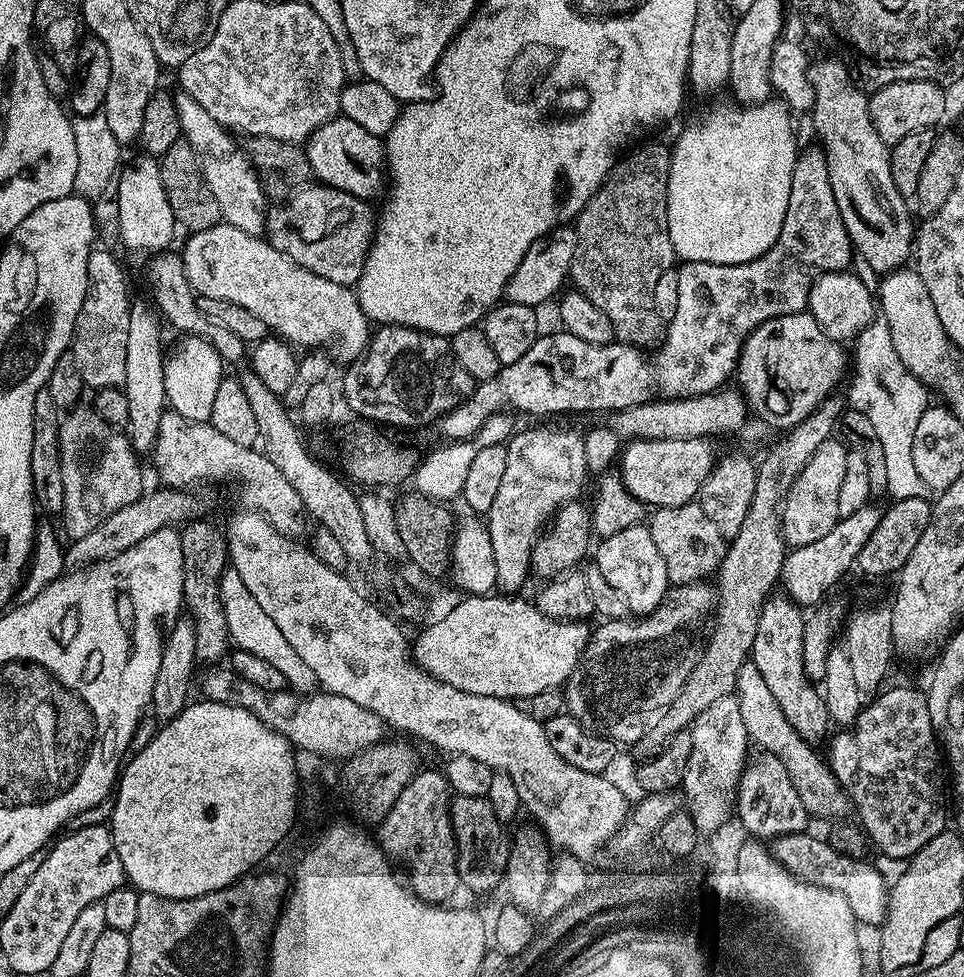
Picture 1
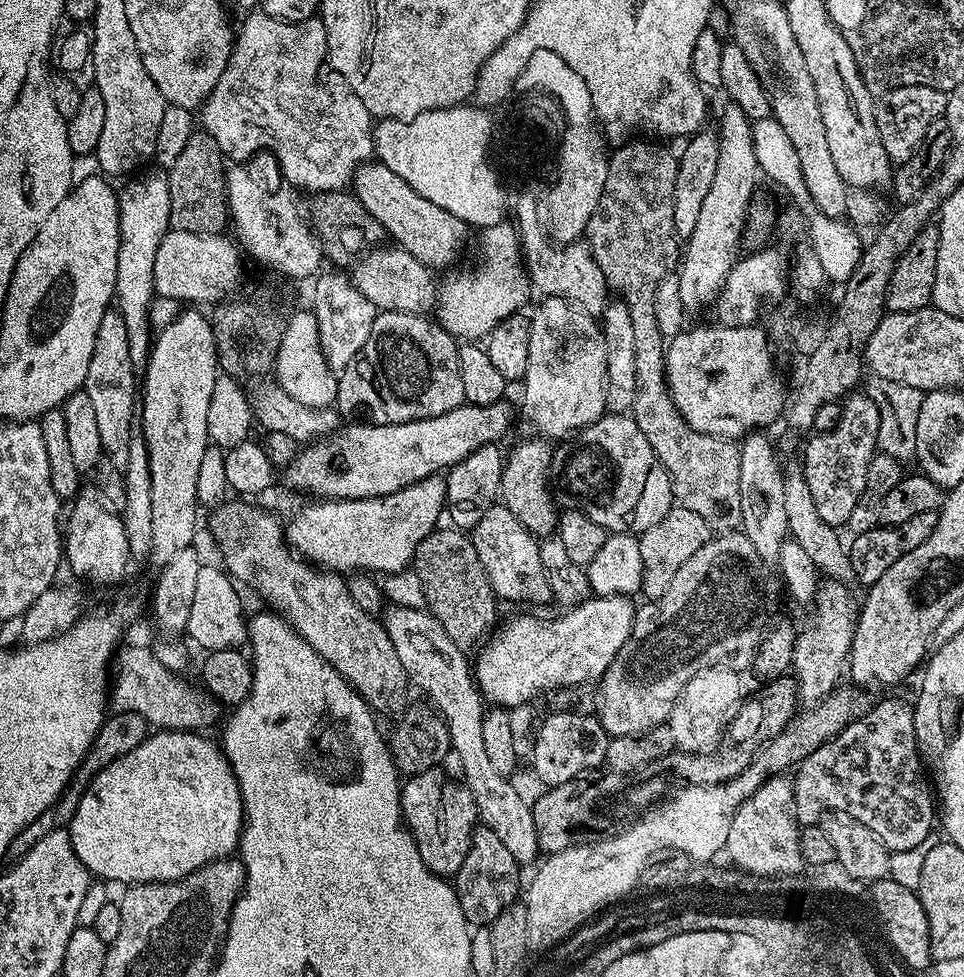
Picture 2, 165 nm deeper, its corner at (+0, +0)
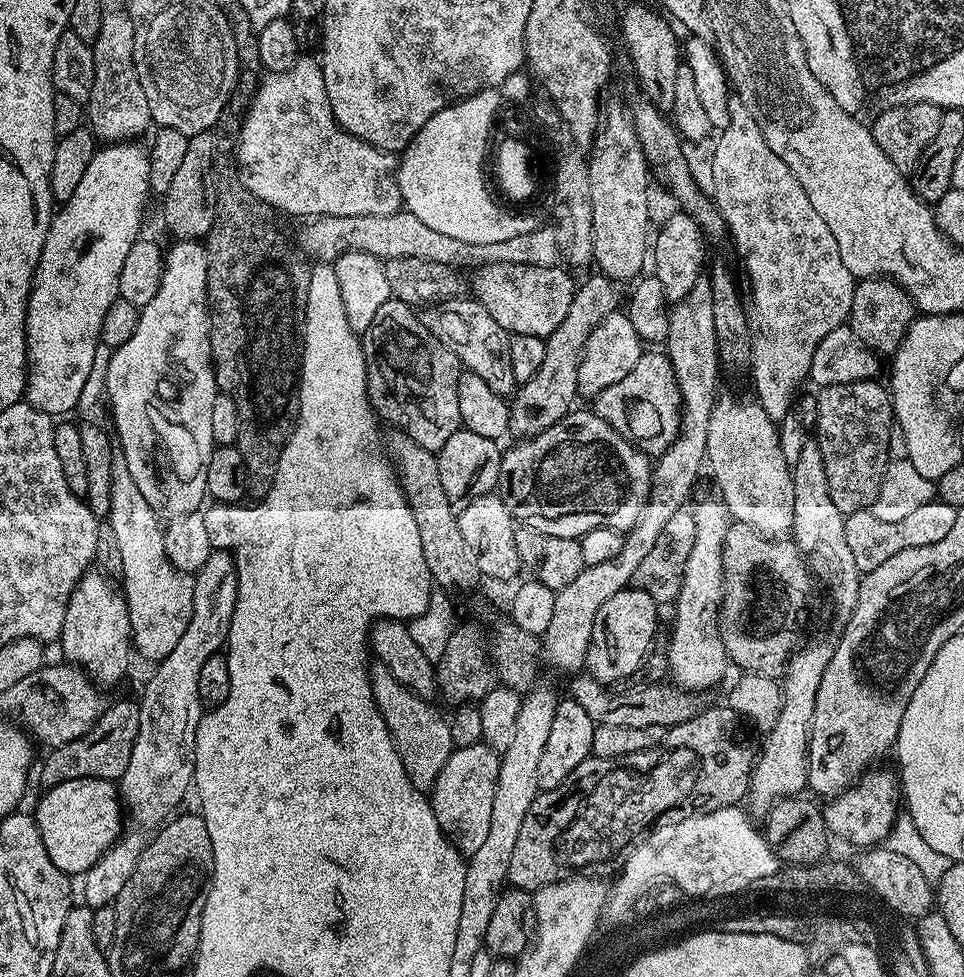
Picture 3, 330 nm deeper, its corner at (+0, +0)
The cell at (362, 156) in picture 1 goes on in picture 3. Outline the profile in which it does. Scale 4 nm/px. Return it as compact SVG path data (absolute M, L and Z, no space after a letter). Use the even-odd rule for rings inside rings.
M484 262L472 276L471 295L486 311L494 317L494 322L502 326L512 336L530 334L547 337L570 311L570 302L574 302L577 281L567 272L567 267L526 266L525 264L498 264Z

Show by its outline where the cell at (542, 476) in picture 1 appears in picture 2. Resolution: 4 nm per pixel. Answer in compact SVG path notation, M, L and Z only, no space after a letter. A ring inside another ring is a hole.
M544 296L541 304L530 312L530 362L526 362L524 408L541 437L549 441L567 441L586 426L599 420L606 412L606 382L608 381L608 351L601 325L582 306L566 298Z

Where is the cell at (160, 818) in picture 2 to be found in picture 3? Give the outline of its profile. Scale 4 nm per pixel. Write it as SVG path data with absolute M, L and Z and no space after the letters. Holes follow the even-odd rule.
M97 776L90 778L74 778L70 782L62 782L58 786L47 789L45 796L36 804L34 815L36 825L42 834L42 846L46 846L46 854L50 854L50 862L58 866L58 870L69 874L83 874L110 850L113 844L120 839L122 827L120 828L120 808L122 812L122 801L119 787L113 781L103 780Z

